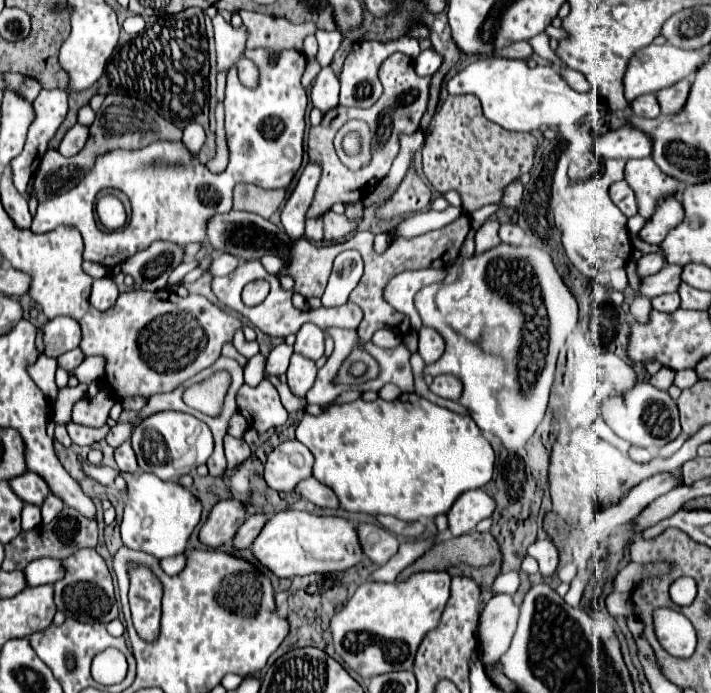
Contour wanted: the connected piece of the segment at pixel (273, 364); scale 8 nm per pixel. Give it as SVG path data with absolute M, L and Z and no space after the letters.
M279 344L271 350L269 358L267 358L267 372L273 374L273 376L283 376L287 366L289 366L289 358L293 354L293 346L287 346L287 344Z

